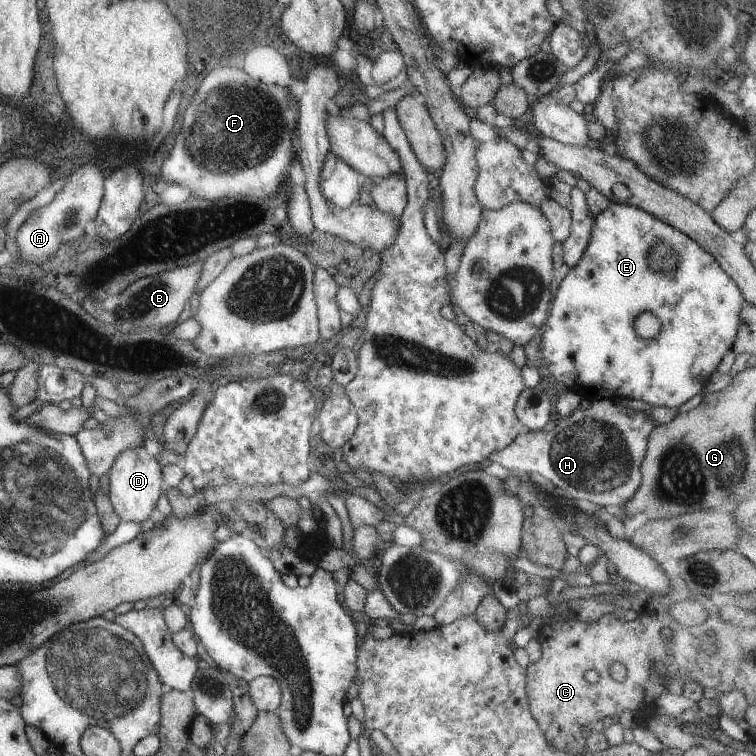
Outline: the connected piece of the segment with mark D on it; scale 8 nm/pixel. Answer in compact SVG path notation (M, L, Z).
M144 446L138 449L128 448L121 453L110 468L110 490L108 492L110 503L118 518L124 522L141 522L155 514L157 501L163 494L162 466L158 464L155 457L148 454Z

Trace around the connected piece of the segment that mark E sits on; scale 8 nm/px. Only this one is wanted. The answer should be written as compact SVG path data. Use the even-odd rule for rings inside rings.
M611 203L606 210L593 218L593 226L588 247L585 249L581 262L578 262L576 267L573 267L556 290L556 296L549 304L550 317L546 320L544 326L543 339L539 340L539 348L541 349L540 358L543 359L544 365L548 367L552 378L558 383L565 386L568 391L578 394L582 399L587 399L592 402L601 399L636 399L651 404L652 407L668 407L678 409L682 404L688 402L690 398L701 394L705 389L710 377L717 371L724 354L726 354L736 340L738 334L738 326L740 326L740 311L741 304L744 304L745 298L741 296L741 290L738 288L736 281L730 278L730 275L720 266L720 263L710 254L706 252L694 239L686 236L671 224L662 222L658 218L651 216L648 212L640 208L624 205L621 203ZM656 242L666 242L672 246L672 250L678 254L678 264L662 274L662 272L653 272L647 264L647 254L649 249ZM644 312L650 312L661 322L662 328L657 336L650 339L644 339L639 336L635 330L636 318Z

